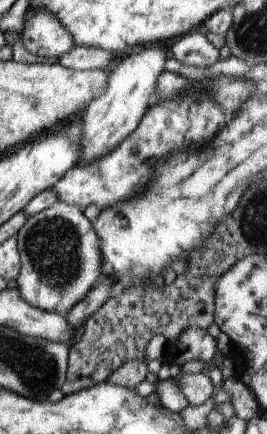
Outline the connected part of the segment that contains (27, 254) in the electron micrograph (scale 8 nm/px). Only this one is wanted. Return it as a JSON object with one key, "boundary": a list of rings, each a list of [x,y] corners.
{"boundary":[[[57,200],[51,207],[29,216],[18,231],[16,239],[22,266],[16,289],[33,307],[65,316],[99,279],[103,255],[93,224],[83,212],[77,205]]]}

